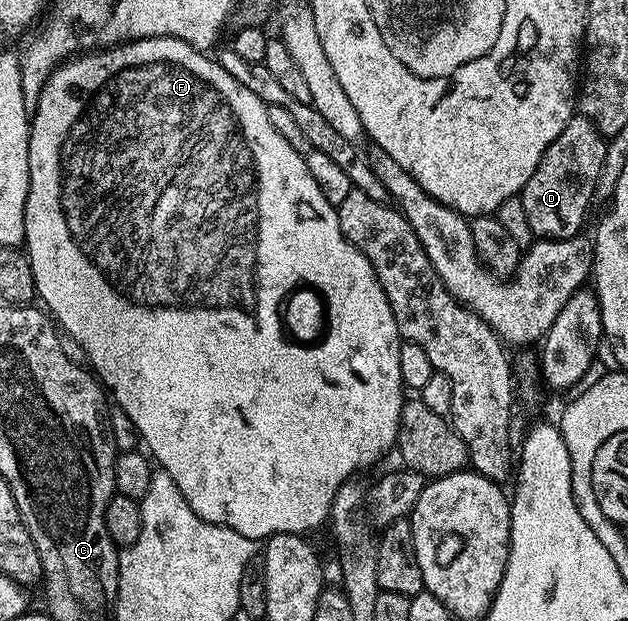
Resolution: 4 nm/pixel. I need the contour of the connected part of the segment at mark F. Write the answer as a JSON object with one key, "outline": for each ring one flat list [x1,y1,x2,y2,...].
{"outline":[[158,35,152,39,132,39,126,43,108,47,111,47,108,51,95,51,92,55,79,53,60,63,43,84,41,97,34,100,33,103,33,114,29,119,31,125,29,193,23,210,23,220,25,221,23,237,25,254,33,269,35,294,40,300,43,298,42,306,49,312,50,318,85,349,94,374,98,376,102,386,110,394,111,391,115,394,120,409,127,414,128,421,139,430,144,445,151,450,150,458,155,463,159,462,156,464,161,470,169,473,169,477,173,477,173,481,177,481,177,489,181,489,181,493,187,498,187,504,191,506,197,517,233,529,237,533,241,533,241,537,249,537,256,541,263,541,270,536,280,535,286,531,308,533,307,531,313,530,314,527,328,522,331,514,331,502,334,501,339,486,346,479,352,478,358,467,367,467,370,463,377,462,390,447,392,450,399,437,401,409,405,402,405,388,401,377,401,357,399,356,401,336,397,329,397,321,393,317,393,309,385,297,385,289,381,289,381,281,377,277,373,265,353,244,348,243,346,237,341,233,339,212,329,205,329,201,325,201,321,189,317,189,317,181,313,181,313,173,309,173,306,158,299,155,297,149,293,149,293,145,289,145,289,141,285,141,285,137,281,137,281,133,277,133,277,129,273,129,273,124,269,121,267,104,262,103,253,93,249,93,249,89,245,89,245,85,241,85,241,81,233,81,233,77,229,77,229,73,225,73,225,69,221,69,221,65,210,54,193,49,193,45,168,35]]}

